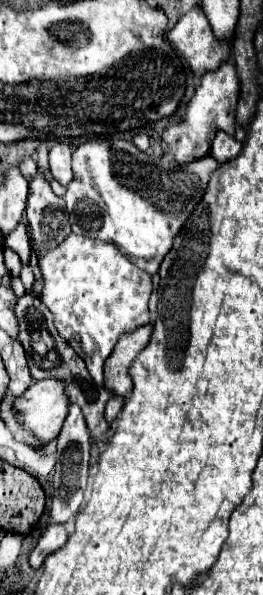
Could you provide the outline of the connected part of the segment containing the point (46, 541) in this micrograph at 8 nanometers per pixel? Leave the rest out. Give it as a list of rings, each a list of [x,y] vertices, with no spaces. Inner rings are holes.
[[[50,524],[50,526],[46,526],[42,538],[38,540],[36,548],[30,554],[30,566],[38,570],[44,564],[44,560],[66,542],[66,538],[68,538],[68,534],[66,534],[66,530],[64,530],[62,524]]]

